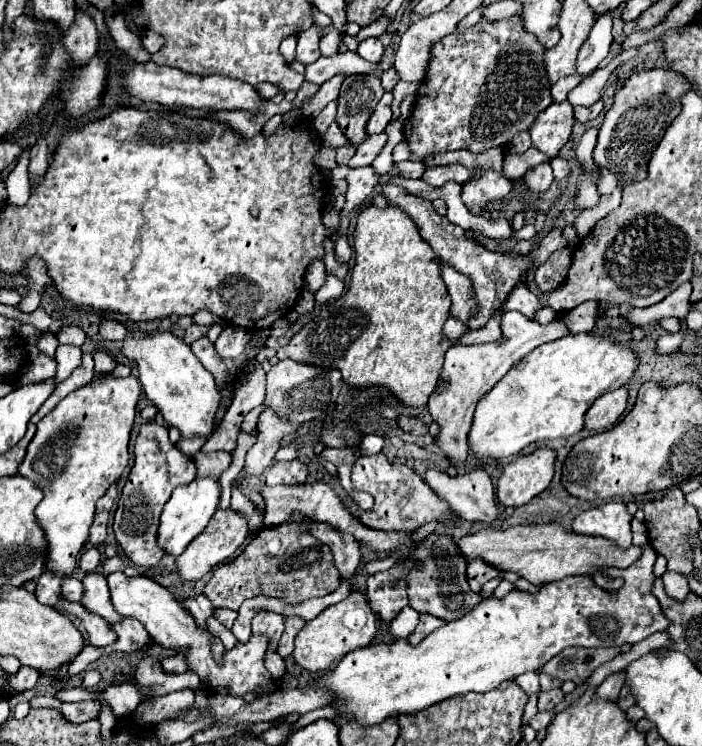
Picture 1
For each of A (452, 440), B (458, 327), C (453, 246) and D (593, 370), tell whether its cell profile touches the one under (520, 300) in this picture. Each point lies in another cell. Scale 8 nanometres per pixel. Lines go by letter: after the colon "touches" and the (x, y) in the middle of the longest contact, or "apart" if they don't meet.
A: touches (520, 313)
B: apart
C: touches (508, 294)
D: apart

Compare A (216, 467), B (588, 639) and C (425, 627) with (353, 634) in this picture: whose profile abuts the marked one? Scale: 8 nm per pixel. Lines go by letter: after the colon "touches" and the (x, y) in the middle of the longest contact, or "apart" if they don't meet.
A: apart
B: touches (345, 655)
C: apart

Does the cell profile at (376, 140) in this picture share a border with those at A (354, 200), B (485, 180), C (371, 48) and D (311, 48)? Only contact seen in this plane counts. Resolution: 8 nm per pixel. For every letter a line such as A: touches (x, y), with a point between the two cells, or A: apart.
A: touches (357, 167)
B: apart
C: apart
D: apart

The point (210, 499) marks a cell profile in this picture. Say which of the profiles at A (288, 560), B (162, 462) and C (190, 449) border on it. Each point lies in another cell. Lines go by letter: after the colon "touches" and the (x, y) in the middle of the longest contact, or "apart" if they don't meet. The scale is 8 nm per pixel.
A: apart
B: touches (162, 510)
C: apart

